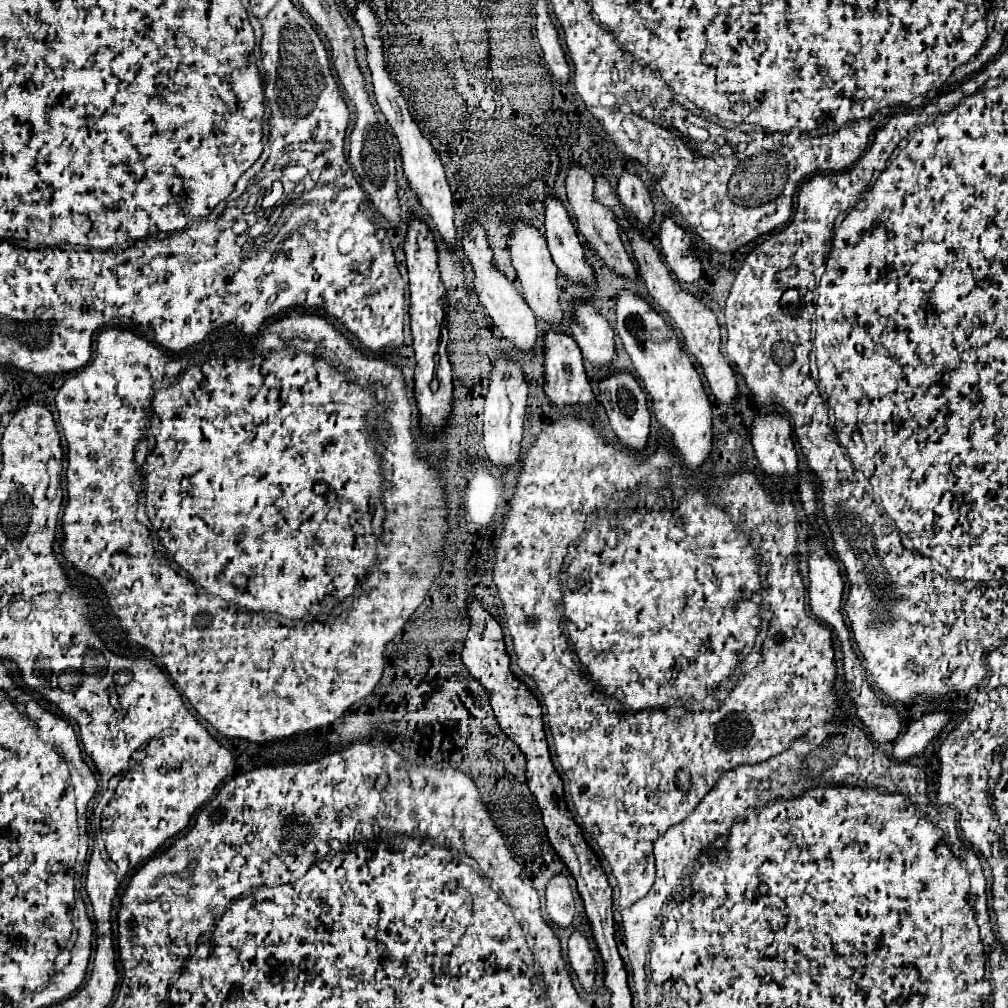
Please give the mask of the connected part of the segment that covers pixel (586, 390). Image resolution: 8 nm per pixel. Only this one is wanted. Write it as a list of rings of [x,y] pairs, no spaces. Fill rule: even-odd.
[[[547,330],[543,356],[545,356],[545,370],[543,370],[545,386],[543,388],[553,404],[557,404],[559,408],[563,408],[567,404],[579,404],[579,402],[587,404],[587,406],[595,406],[595,396],[593,396],[589,380],[585,376],[581,350],[569,334],[565,334],[563,330]]]

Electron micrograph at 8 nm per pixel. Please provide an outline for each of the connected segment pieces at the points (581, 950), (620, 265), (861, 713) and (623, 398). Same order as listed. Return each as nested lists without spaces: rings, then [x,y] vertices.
[[[581,930],[573,932],[569,938],[569,946],[567,946],[567,956],[569,956],[569,964],[573,968],[573,972],[577,974],[583,990],[591,990],[593,988],[593,980],[597,974],[597,952],[593,950],[591,942],[585,938],[585,934]]]
[[[571,164],[569,172],[567,172],[565,188],[567,188],[569,204],[571,204],[571,208],[575,212],[575,218],[577,218],[577,228],[585,236],[585,240],[589,242],[589,246],[593,246],[597,250],[597,254],[601,256],[601,260],[607,266],[611,266],[617,274],[623,274],[625,278],[633,280],[635,278],[635,266],[633,266],[629,254],[625,252],[625,246],[621,242],[619,226],[615,222],[615,216],[613,216],[613,212],[607,206],[601,206],[601,204],[597,204],[593,200],[593,176],[587,174],[587,170],[583,170],[581,166]]]
[[[865,692],[869,696],[857,696],[857,716],[863,720],[863,724],[869,728],[873,740],[877,744],[893,742],[903,726],[901,714],[895,706],[887,706],[881,702],[881,698],[875,692]]]
[[[619,370],[619,372],[603,378],[599,382],[599,402],[605,406],[611,428],[615,430],[619,440],[633,450],[643,450],[647,436],[649,436],[651,416],[649,416],[649,410],[647,410],[647,396],[641,390],[641,386],[637,384],[635,376],[627,370]]]

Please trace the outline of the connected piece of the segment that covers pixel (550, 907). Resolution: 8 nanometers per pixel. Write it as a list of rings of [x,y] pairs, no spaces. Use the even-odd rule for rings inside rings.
[[[553,876],[547,884],[547,912],[559,928],[567,928],[573,920],[575,906],[571,884],[565,876]]]

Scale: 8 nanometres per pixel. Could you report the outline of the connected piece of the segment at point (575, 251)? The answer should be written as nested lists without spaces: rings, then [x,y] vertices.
[[[555,196],[545,198],[545,238],[557,268],[569,274],[573,282],[593,288],[593,270],[585,260],[577,230],[567,214],[567,208]]]

